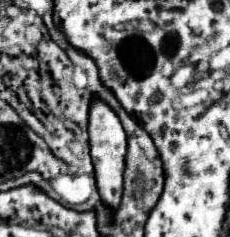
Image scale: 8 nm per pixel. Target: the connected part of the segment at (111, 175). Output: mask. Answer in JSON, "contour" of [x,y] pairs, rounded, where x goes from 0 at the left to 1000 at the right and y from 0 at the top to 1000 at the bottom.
{"contour":[[[413,418],[387,468],[387,612],[396,671],[413,705],[413,764],[457,873],[517,873],[535,823],[535,722],[543,722],[543,654],[552,654],[552,578],[517,519],[517,494],[465,451],[448,426]]]}

